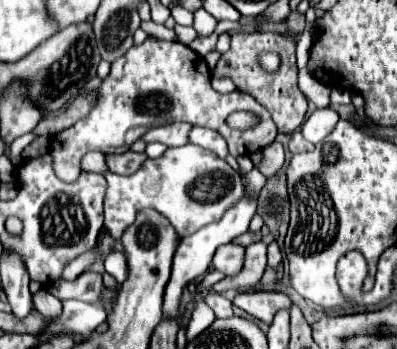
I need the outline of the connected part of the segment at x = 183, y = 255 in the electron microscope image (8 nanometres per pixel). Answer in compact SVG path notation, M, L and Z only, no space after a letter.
M244 196L234 208L230 208L230 212L226 212L226 216L222 220L218 220L214 224L208 224L206 228L200 228L198 232L194 232L194 234L190 234L190 236L180 240L180 244L176 248L176 254L174 254L172 276L170 276L170 282L166 284L166 292L164 292L162 314L166 318L170 318L170 320L178 318L178 308L180 308L180 302L182 302L182 292L188 286L188 282L194 280L194 278L202 278L208 272L208 266L210 266L212 256L214 256L218 246L232 242L236 236L240 236L240 234L244 234L248 230L248 224L250 224L254 212L256 212L256 200L248 200Z

